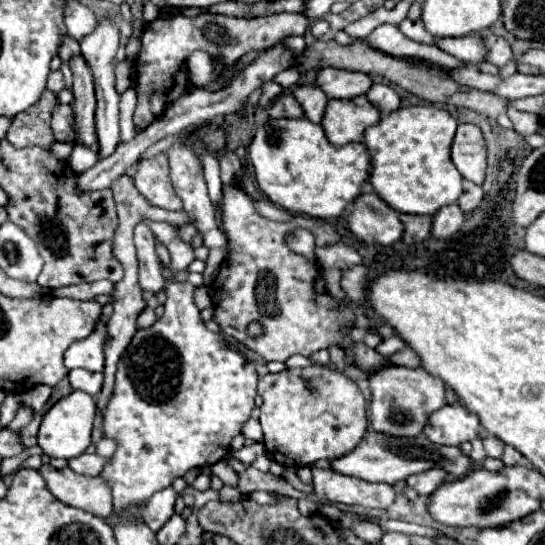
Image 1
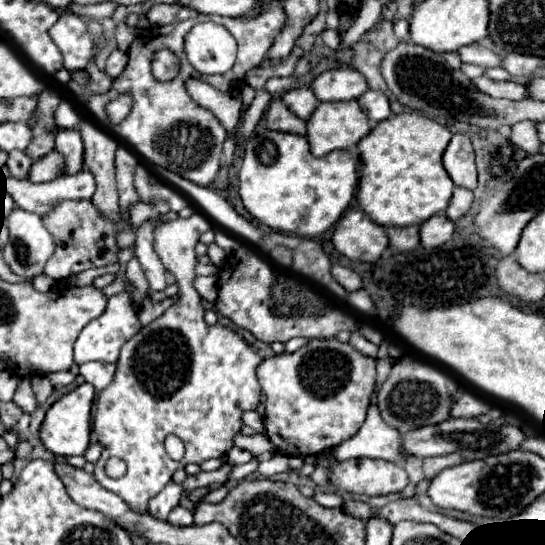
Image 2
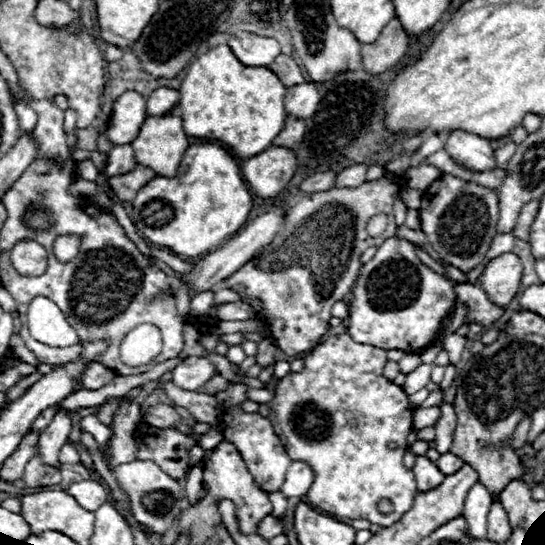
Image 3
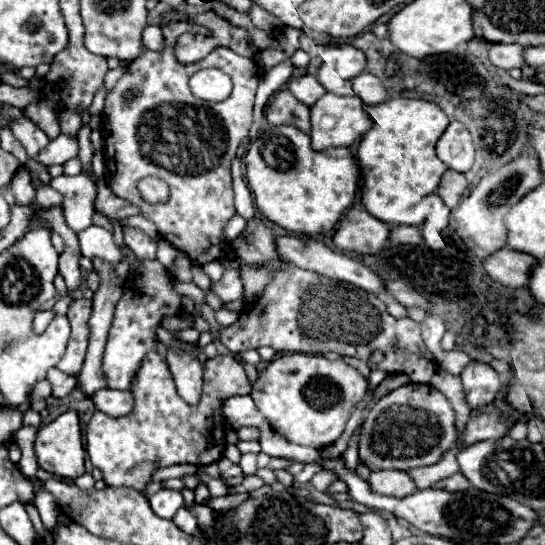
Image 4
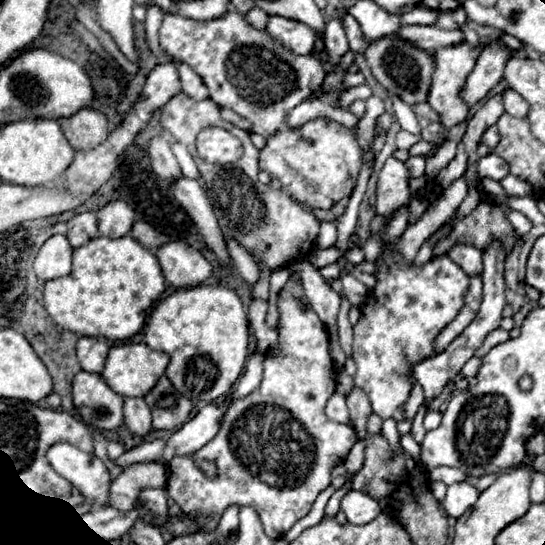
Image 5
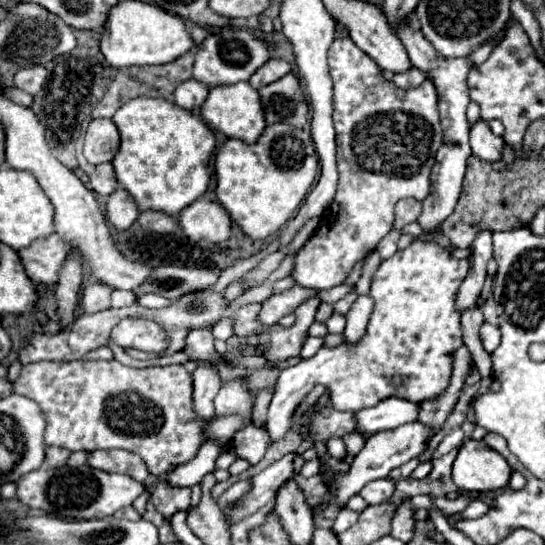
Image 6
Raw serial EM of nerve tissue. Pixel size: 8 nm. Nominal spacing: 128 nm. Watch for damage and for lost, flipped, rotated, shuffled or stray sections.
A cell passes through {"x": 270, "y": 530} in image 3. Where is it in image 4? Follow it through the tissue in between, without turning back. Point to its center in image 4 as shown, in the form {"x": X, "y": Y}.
{"x": 62, "y": 385}

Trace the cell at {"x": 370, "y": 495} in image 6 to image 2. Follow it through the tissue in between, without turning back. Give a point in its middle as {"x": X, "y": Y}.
{"x": 169, "y": 498}

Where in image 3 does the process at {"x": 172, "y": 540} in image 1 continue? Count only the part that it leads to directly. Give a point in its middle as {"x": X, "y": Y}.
{"x": 449, "y": 462}

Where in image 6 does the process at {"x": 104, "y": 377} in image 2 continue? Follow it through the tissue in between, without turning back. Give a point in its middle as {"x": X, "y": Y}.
{"x": 388, "y": 415}

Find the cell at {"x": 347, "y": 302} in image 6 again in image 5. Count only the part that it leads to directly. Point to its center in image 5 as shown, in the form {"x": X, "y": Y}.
{"x": 345, "y": 327}

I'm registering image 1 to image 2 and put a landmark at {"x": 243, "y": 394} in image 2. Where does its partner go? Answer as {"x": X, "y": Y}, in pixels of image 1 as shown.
{"x": 237, "y": 402}

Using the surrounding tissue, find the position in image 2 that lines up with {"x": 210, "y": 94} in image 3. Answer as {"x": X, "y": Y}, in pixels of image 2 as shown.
{"x": 399, "y": 145}

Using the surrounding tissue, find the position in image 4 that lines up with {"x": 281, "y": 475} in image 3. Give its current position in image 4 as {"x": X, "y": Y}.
{"x": 100, "y": 378}

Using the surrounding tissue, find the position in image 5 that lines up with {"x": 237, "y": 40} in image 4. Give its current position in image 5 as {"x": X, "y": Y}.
{"x": 163, "y": 491}

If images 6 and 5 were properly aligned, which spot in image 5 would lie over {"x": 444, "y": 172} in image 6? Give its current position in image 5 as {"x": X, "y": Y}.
{"x": 337, "y": 461}

